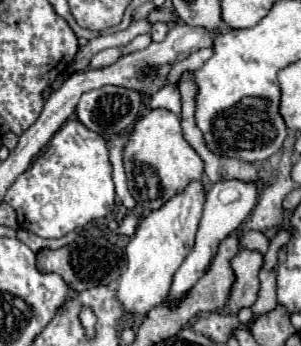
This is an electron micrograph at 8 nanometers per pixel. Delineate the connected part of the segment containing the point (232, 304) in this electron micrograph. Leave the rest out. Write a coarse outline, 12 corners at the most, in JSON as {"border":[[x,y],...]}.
{"border":[[240,249],[230,263],[236,279],[230,313],[252,307],[264,255]]}

